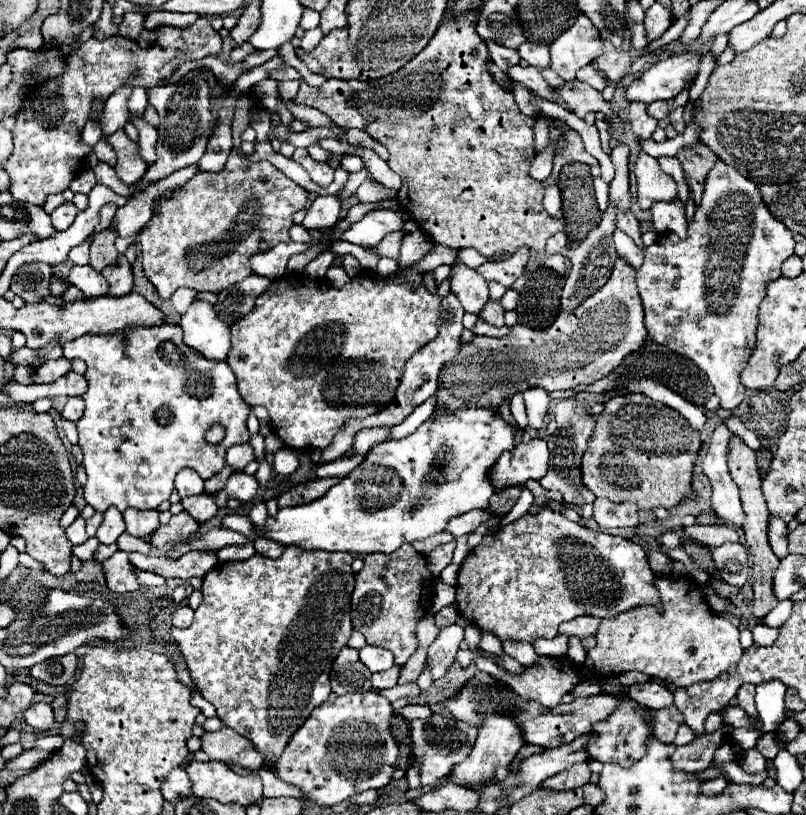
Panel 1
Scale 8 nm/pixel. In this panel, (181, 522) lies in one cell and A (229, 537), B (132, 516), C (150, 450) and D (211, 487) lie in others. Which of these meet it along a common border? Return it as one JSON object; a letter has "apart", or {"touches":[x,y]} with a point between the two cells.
{"A":{"touches":[177,544]},"B":{"touches":[154,531]},"C":"apart","D":"apart"}

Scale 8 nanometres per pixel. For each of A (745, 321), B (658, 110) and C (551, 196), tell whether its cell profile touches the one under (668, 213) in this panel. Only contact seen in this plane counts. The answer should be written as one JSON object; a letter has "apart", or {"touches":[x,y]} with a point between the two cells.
{"A":{"touches":[677,234]},"B":"apart","C":"apart"}

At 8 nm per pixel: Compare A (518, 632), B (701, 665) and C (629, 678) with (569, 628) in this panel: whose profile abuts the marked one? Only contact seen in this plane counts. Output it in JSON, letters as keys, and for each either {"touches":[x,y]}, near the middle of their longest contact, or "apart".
{"A":{"touches":[577,617]},"B":{"touches":[598,627]},"C":"apart"}

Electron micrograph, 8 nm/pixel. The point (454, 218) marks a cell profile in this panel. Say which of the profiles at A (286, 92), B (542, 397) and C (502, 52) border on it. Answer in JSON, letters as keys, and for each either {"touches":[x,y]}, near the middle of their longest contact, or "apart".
{"A":{"touches":[299,89]},"B":"apart","C":{"touches":[487,49]}}

